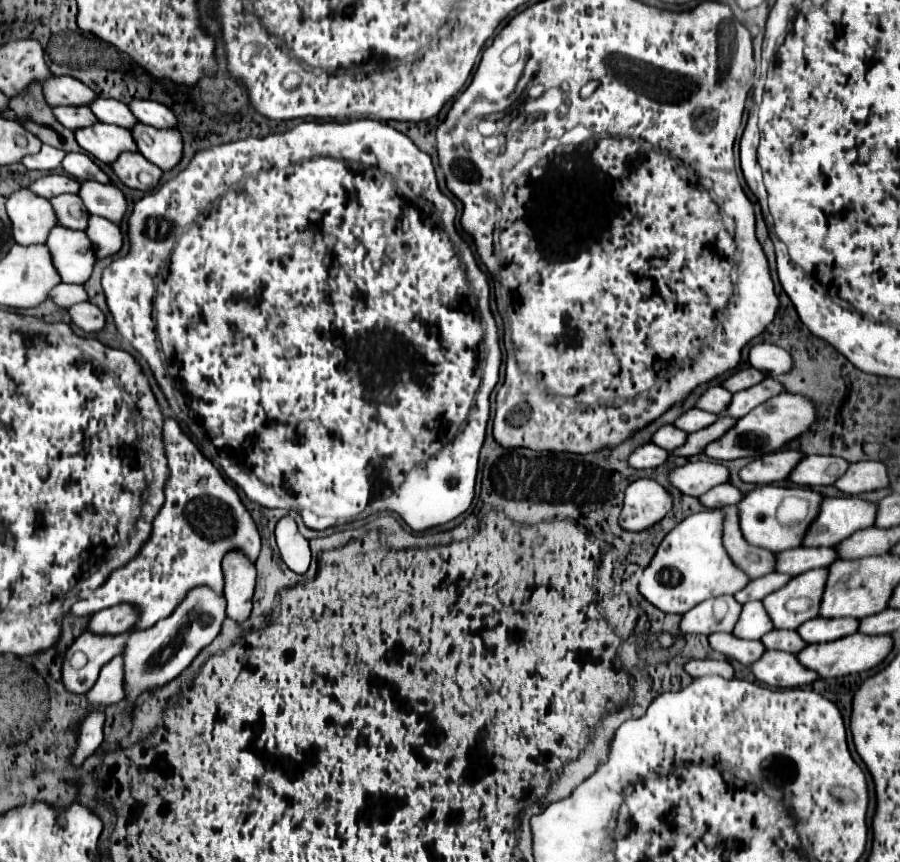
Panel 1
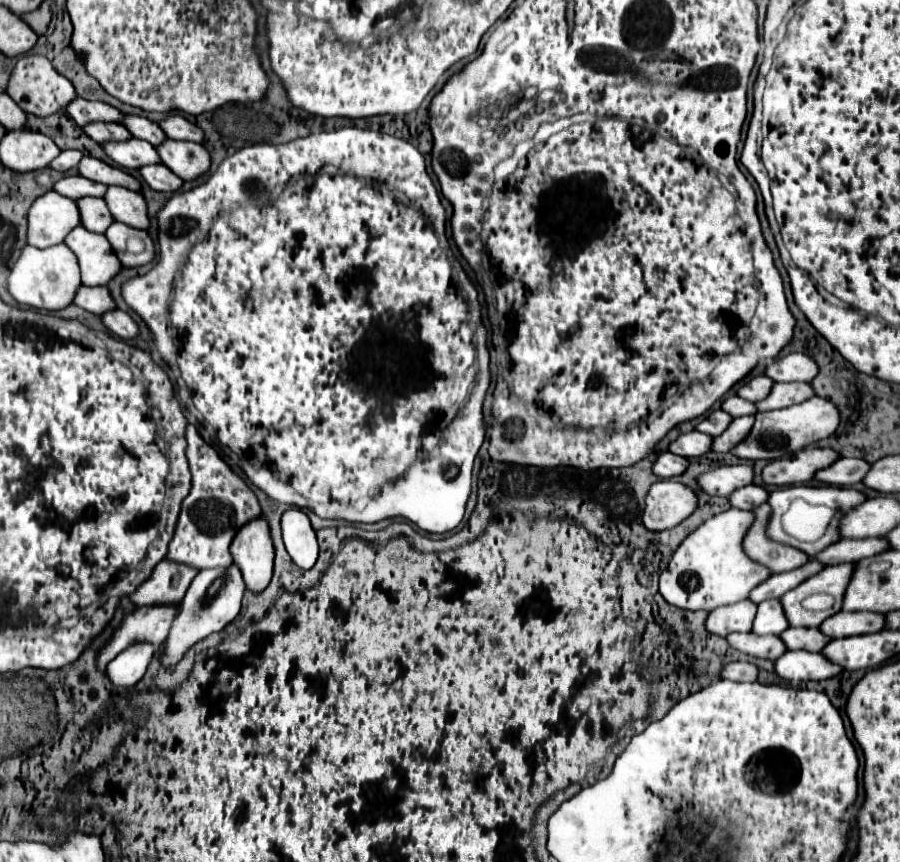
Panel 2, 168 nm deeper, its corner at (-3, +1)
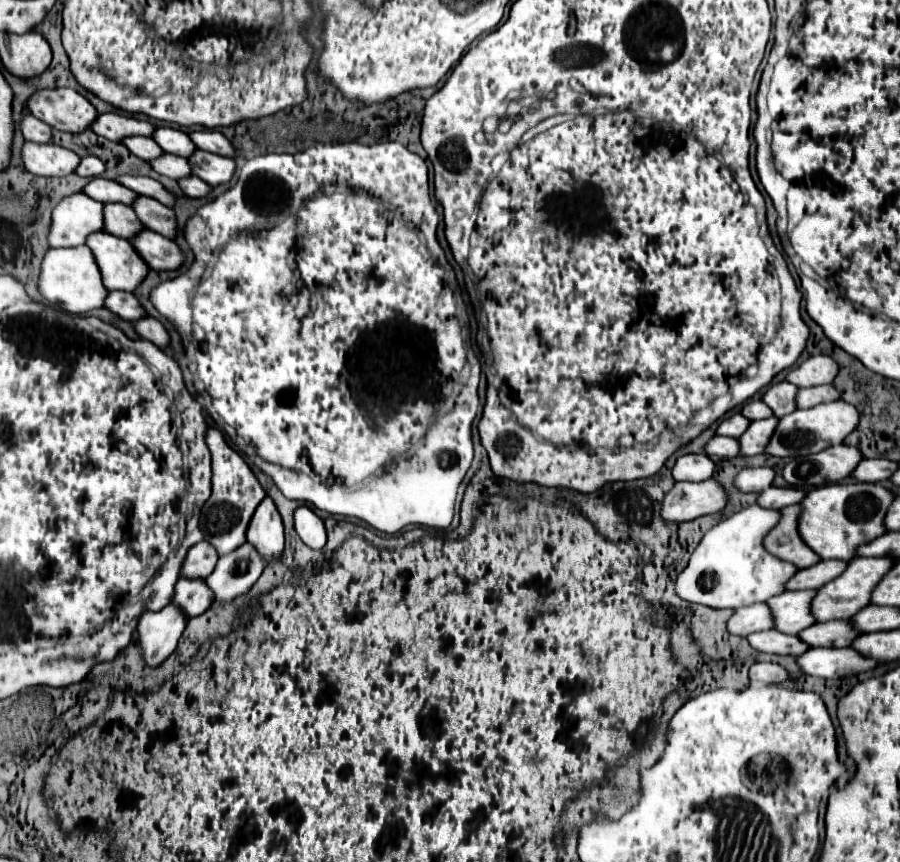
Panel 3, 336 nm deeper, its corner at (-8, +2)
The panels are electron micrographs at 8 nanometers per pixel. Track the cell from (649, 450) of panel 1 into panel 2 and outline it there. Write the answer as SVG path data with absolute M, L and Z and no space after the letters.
M661 452L653 464L653 472L659 478L673 478L677 474L683 474L687 468L687 458L675 456L671 452Z

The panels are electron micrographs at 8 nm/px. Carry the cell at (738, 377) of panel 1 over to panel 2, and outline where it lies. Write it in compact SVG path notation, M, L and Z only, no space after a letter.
M765 374L755 376L755 378L751 378L751 380L749 380L749 384L741 386L741 388L737 390L737 396L745 398L745 400L749 400L749 402L763 400L763 398L769 394L771 384L773 384L773 380L771 380L771 378L767 378Z

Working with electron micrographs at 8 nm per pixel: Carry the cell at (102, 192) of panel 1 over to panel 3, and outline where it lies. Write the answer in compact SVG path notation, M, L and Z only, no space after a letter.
M140 195L132 207L134 207L136 215L140 217L140 221L148 229L152 229L152 231L156 231L156 233L160 233L168 239L176 237L176 227L178 225L176 225L174 209L162 205L160 201L156 201L152 197L144 197L144 195Z

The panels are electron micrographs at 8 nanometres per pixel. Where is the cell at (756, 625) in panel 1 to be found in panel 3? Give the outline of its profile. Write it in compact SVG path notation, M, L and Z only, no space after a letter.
M786 591L768 601L774 623L778 631L788 635L798 635L808 625L814 625L816 619L810 611L810 603L816 597L816 591Z

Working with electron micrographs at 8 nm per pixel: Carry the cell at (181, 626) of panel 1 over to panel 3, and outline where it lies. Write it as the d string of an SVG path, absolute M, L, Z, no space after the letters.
M244 543L236 551L218 559L214 573L206 583L216 593L216 601L232 601L238 595L248 593L262 575L264 565L266 563L260 559L260 553L250 543Z

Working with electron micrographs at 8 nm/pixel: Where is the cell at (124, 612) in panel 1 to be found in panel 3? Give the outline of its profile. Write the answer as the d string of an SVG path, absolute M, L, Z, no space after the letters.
M202 541L202 543L194 545L188 551L188 557L182 565L182 577L206 579L214 571L218 557L220 555L216 555L216 549L208 541Z

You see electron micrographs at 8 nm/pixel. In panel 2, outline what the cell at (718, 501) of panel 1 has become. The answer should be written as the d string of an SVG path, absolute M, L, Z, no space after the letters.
M749 484L749 486L739 488L737 492L731 492L729 504L733 508L739 508L739 510L753 510L755 506L763 504L765 500L767 500L767 490L761 486Z

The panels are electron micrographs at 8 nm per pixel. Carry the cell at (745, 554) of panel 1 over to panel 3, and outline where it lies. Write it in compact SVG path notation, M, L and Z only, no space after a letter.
M790 505L782 509L780 523L766 535L764 547L776 555L778 559L794 563L798 569L812 567L816 561L820 561L820 555L816 555L796 531L796 519L800 517L800 505Z

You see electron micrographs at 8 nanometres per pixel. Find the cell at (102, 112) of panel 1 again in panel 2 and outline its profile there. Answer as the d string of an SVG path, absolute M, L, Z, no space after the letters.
M123 114L121 124L123 124L133 136L139 136L141 140L147 140L147 142L151 142L151 144L159 144L159 142L163 140L163 136L165 136L163 130L161 130L155 122L147 120L147 118L143 118L143 116Z

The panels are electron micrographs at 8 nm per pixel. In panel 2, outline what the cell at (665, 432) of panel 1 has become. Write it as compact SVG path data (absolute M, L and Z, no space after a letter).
M693 430L693 432L687 432L687 434L679 434L677 440L673 440L673 442L669 444L669 450L671 450L673 454L685 456L685 458L701 456L701 454L709 452L711 440L713 440L711 436Z

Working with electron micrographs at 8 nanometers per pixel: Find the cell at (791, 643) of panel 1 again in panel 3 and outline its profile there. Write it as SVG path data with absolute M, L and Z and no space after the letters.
M828 621L814 623L804 629L798 637L806 641L810 647L850 647L854 639L860 635L850 621Z

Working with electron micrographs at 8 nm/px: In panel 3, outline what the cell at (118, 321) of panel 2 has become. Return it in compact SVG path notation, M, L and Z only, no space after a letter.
M144 317L140 321L134 323L136 325L136 333L148 341L152 341L156 347L168 347L170 345L170 333L166 331L166 327L154 319L154 317Z

